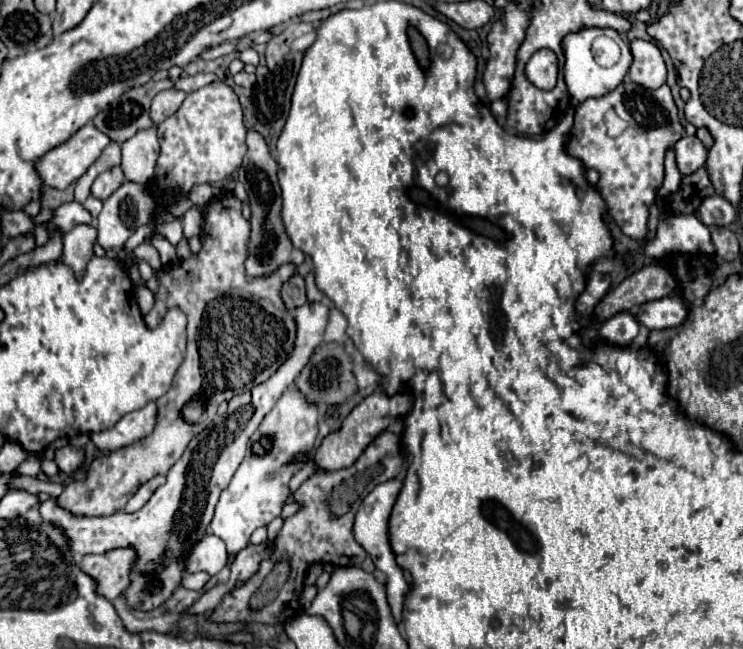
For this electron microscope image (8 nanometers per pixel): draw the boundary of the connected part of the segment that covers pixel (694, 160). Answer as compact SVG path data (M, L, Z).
M684 135L676 145L676 161L678 161L678 169L682 171L682 175L694 173L696 169L704 167L704 161L708 159L708 149L702 145L702 141L698 137L688 137Z

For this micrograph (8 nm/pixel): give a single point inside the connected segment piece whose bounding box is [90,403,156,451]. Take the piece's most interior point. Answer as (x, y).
(134, 426)

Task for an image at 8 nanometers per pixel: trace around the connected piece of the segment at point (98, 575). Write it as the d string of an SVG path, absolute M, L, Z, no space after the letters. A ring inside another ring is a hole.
M112 549L102 555L84 555L80 569L98 581L98 593L108 601L128 589L128 575L136 563L136 549Z

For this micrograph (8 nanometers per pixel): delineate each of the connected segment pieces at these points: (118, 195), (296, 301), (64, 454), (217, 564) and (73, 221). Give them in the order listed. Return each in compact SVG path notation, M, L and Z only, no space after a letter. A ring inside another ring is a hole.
M124 181L106 201L104 201L104 209L98 215L98 243L104 249L122 249L124 243L130 239L130 235L134 233L134 229L146 225L148 221L152 221L154 213L156 213L158 205L154 201L154 197L148 193L148 189L144 185L138 183L130 183Z
M292 275L284 285L282 285L282 301L286 305L288 311L294 311L298 309L300 305L304 305L307 302L305 279L300 275Z
M72 445L56 449L56 453L54 453L54 463L60 467L62 473L74 473L82 465L82 461L84 461L82 451Z
M206 533L192 549L188 549L188 557L184 557L184 571L198 573L206 571L208 575L216 575L228 563L228 551L224 541L216 535Z
M76 201L72 203L66 203L66 205L60 205L56 211L54 211L54 219L50 221L48 229L54 231L70 231L74 225L92 225L92 215Z

